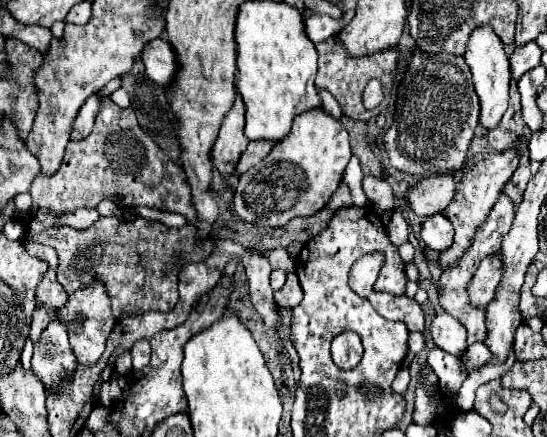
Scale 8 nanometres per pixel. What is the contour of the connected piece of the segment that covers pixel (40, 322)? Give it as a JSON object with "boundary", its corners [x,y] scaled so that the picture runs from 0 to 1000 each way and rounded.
{"boundary":[[[68,703],[64,716],[60,716],[60,739],[57,739],[57,785],[68,785],[71,780],[75,762],[90,744],[90,735],[93,735],[93,725],[90,725],[86,707],[82,703]]]}

